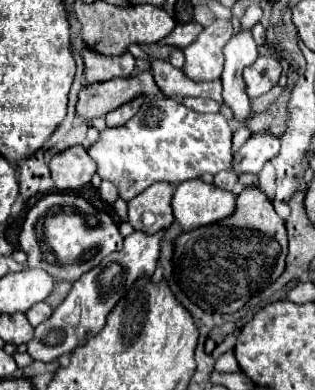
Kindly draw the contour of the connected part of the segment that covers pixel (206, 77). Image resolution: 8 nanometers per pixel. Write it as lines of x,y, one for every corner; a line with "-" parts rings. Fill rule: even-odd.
213,21
203,33
183,49
185,65
183,73
191,81
215,81
223,71
223,47
233,37
233,25
229,21

